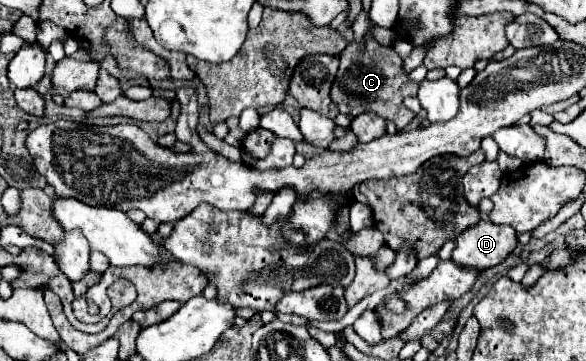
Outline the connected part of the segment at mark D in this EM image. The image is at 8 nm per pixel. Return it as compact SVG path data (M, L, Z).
M479 220L475 226L471 226L471 230L465 230L463 234L459 234L455 242L457 242L457 248L453 250L453 258L459 266L471 266L477 270L485 270L485 268L501 264L507 258L507 254L515 250L517 230L513 226L493 224L491 220Z

